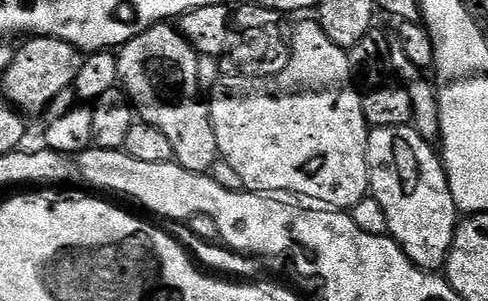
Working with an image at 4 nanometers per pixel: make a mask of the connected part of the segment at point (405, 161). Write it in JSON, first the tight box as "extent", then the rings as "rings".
{"extent":[368,126,458,272],"rings":[[[412,126],[373,129],[368,136],[368,185],[371,197],[384,213],[387,233],[402,247],[404,255],[415,266],[436,272],[448,261],[458,211],[441,155],[435,154],[432,146]]]}

